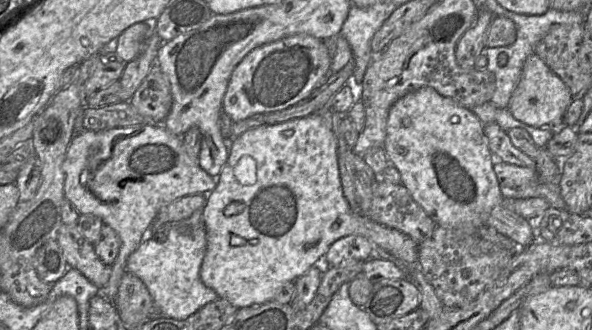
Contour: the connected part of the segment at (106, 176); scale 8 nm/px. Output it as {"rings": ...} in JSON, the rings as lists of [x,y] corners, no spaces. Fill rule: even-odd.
{"rings":[[[146,124],[146,125],[134,125],[129,127],[119,127],[109,130],[101,131],[91,131],[91,130],[81,130],[77,132],[72,138],[68,149],[66,151],[65,160],[62,164],[62,170],[64,173],[64,196],[70,201],[78,213],[81,214],[92,214],[99,217],[103,224],[106,224],[112,227],[119,236],[120,239],[120,248],[118,256],[116,257],[112,267],[112,272],[108,283],[98,292],[99,295],[106,297],[107,299],[113,301],[116,294],[118,293],[118,288],[121,282],[121,278],[126,272],[126,263],[130,254],[138,247],[142,240],[147,236],[150,231],[151,226],[154,224],[154,220],[157,214],[164,207],[168,206],[170,203],[175,200],[182,198],[187,195],[193,194],[204,194],[208,195],[217,185],[218,176],[210,176],[206,171],[204,171],[199,165],[198,161],[194,161],[187,154],[183,147],[182,138],[176,136],[169,132],[166,127],[162,124]]]}

